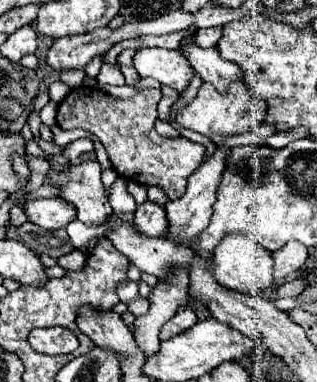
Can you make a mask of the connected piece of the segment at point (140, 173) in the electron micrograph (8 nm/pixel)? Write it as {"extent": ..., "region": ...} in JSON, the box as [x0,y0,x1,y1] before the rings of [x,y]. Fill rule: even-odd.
{"extent":[56,86,206,200],"region":[[[80,86],[70,90],[70,94],[60,102],[56,122],[64,130],[84,128],[96,134],[118,176],[144,186],[158,186],[170,200],[178,200],[186,192],[188,176],[202,164],[206,148],[188,138],[164,138],[154,130],[160,98],[162,92],[156,88],[138,90],[130,98],[114,98],[98,88]]]}

